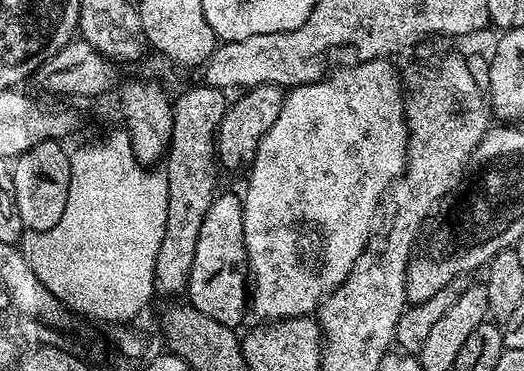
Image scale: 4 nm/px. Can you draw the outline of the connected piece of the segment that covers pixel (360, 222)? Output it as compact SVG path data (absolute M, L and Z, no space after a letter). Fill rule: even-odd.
M389 58L381 60L358 60L346 63L345 68L334 67L332 71L310 84L299 84L285 93L283 110L279 110L279 118L263 134L257 144L257 150L248 165L249 181L243 191L243 238L249 259L251 277L251 312L258 316L258 321L291 320L296 316L305 318L316 313L321 301L353 271L353 265L362 259L365 243L369 240L369 231L373 228L373 215L381 204L381 195L388 193L393 185L405 173L407 150L409 149L409 123L405 121L405 97L403 95L403 76Z

